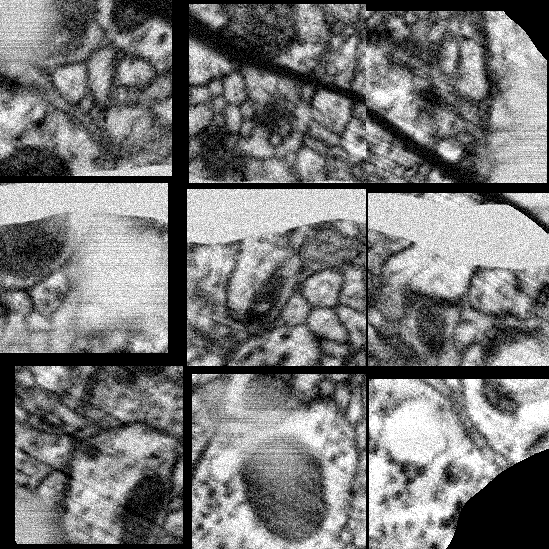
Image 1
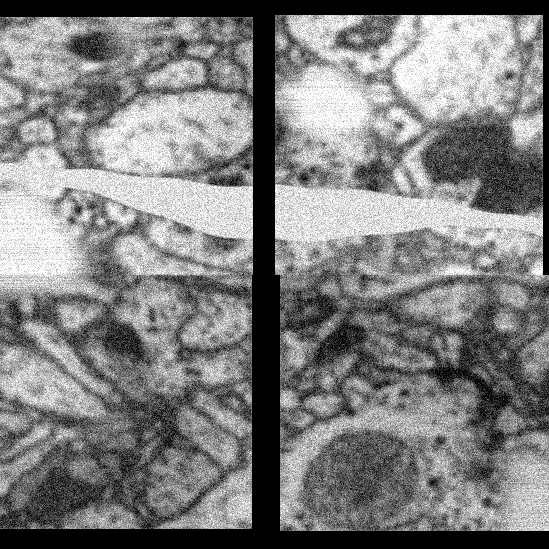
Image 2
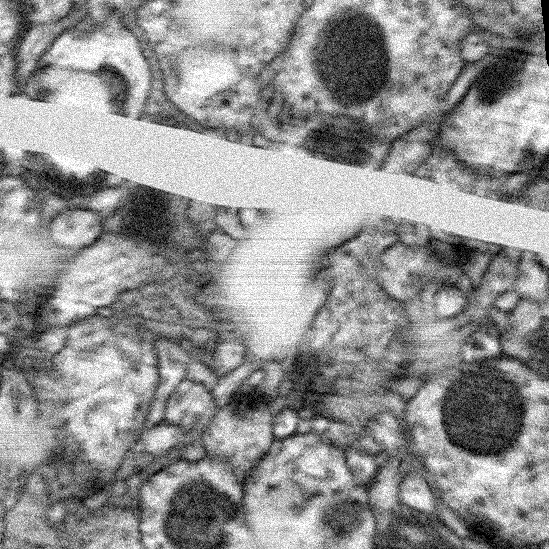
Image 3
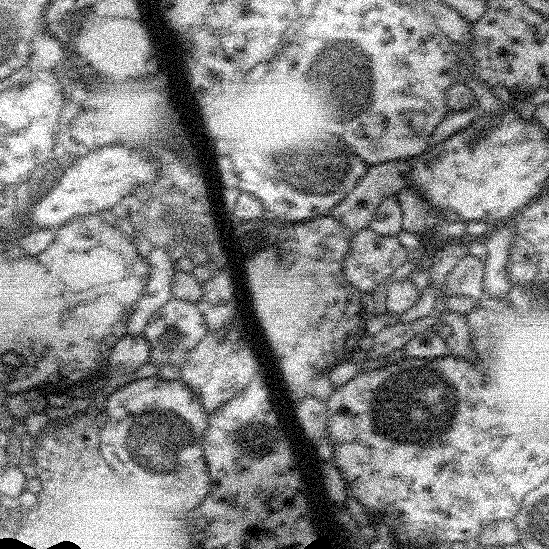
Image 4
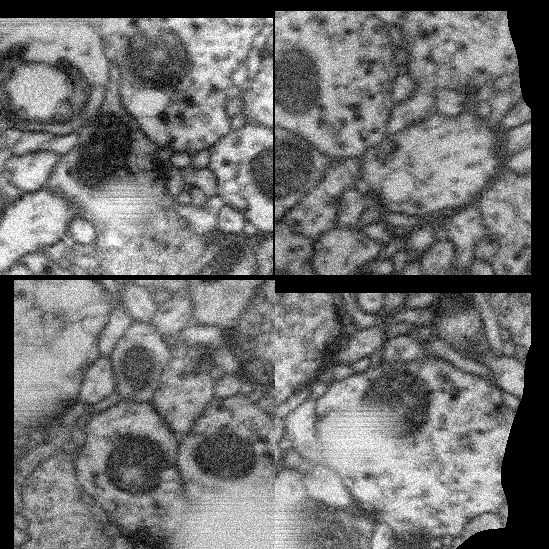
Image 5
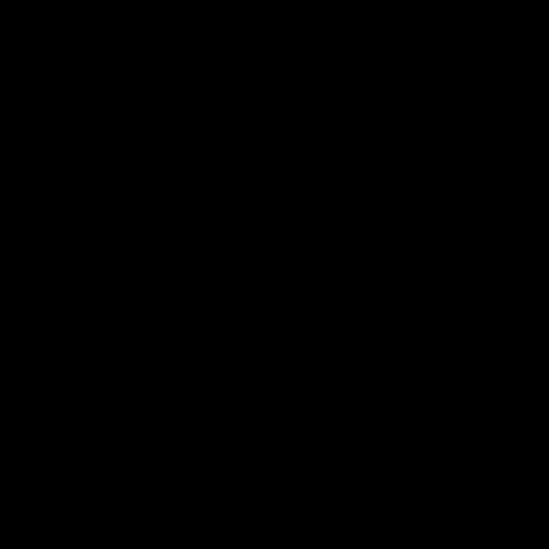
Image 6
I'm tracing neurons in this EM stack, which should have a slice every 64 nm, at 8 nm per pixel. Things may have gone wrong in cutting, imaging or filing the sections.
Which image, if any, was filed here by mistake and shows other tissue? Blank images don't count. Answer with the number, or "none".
2

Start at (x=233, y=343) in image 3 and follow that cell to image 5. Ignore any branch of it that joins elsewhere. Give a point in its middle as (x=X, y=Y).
(x=172, y=316)

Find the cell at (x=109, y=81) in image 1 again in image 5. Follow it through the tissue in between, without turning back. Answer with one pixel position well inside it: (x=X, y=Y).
(x=288, y=489)

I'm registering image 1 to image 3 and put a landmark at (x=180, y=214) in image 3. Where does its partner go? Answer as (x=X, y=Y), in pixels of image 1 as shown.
(x=401, y=327)

